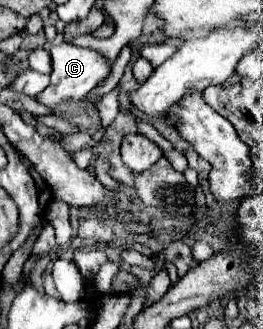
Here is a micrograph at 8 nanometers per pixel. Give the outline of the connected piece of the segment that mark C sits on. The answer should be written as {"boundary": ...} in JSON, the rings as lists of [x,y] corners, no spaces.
{"boundary":[[[62,43],[58,47],[50,49],[50,57],[52,57],[52,73],[50,73],[50,85],[36,97],[36,101],[40,101],[46,107],[56,107],[62,105],[66,101],[80,101],[84,99],[96,85],[100,79],[104,79],[110,71],[108,61],[104,59],[104,55],[100,55],[94,49],[88,47],[78,47],[78,45],[70,45],[70,43]]]}

